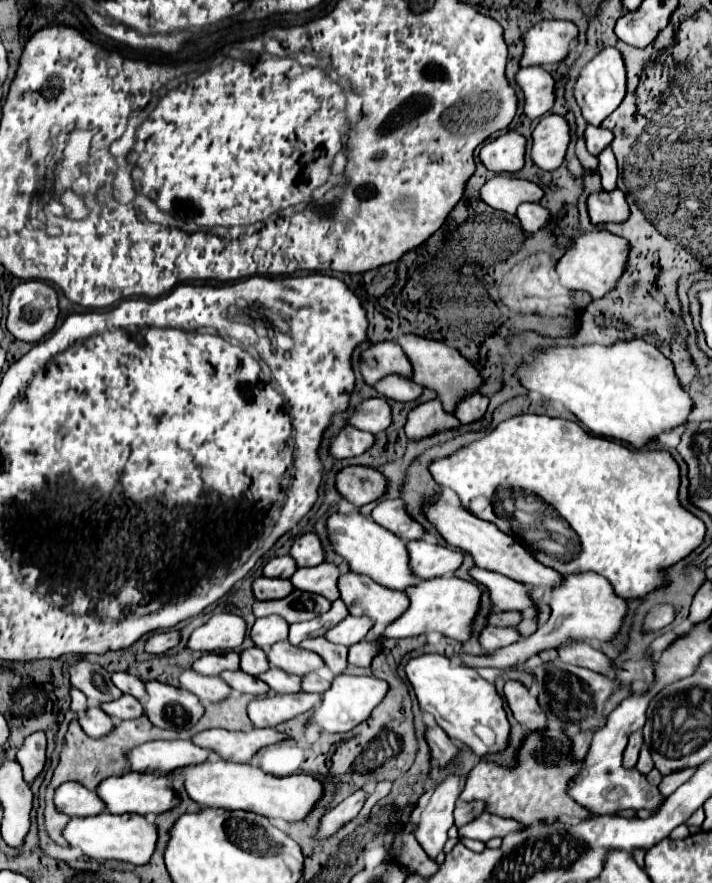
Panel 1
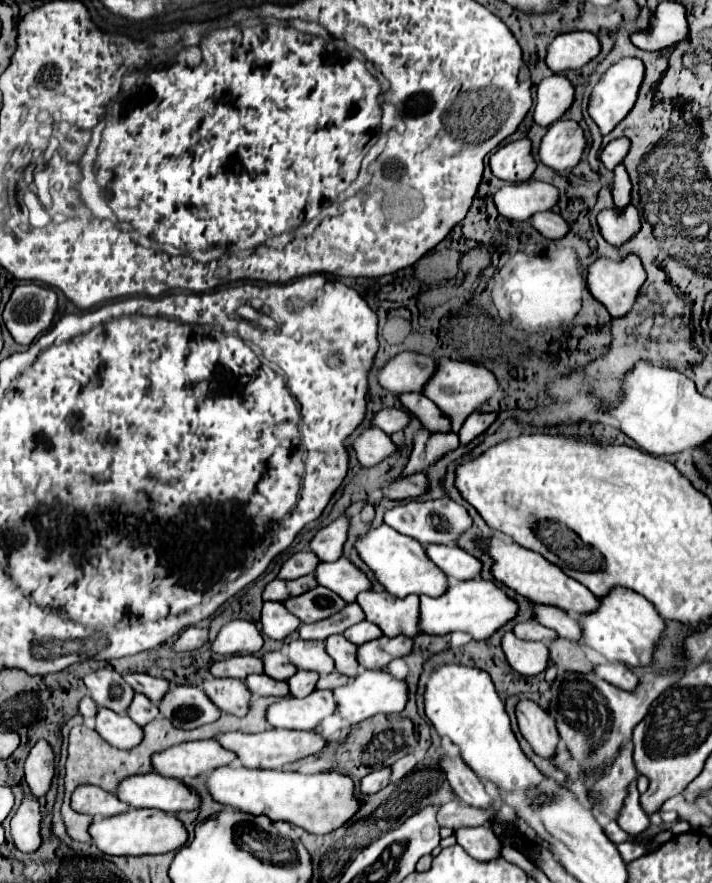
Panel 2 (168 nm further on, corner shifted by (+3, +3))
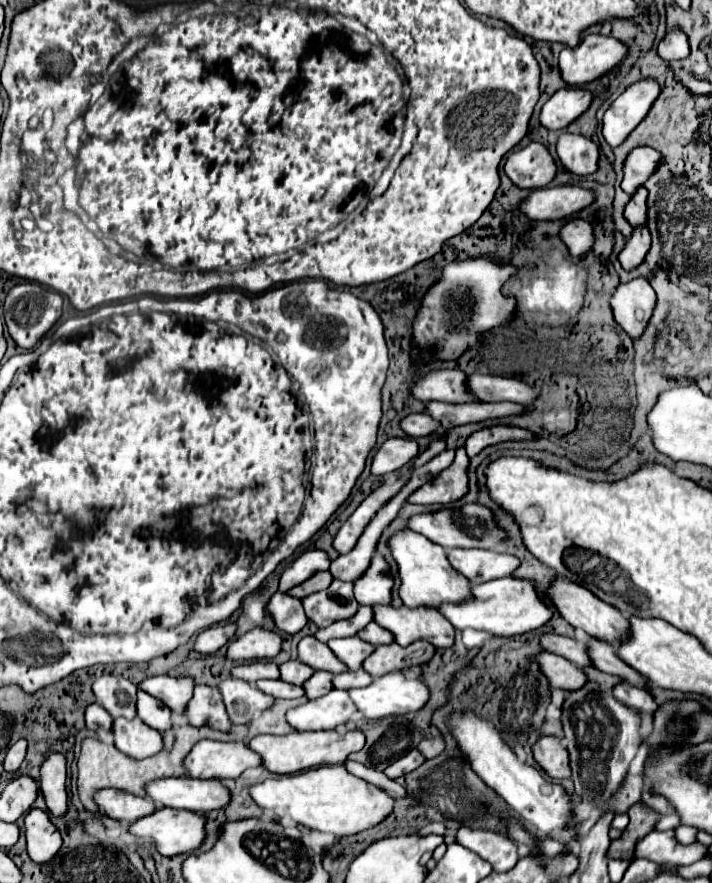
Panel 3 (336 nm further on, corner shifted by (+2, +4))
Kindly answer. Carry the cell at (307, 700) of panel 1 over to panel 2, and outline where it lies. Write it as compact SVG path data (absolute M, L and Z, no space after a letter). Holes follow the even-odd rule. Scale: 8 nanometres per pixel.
M313 690L305 698L285 696L267 708L267 722L273 728L313 730L325 716L335 712L331 690Z

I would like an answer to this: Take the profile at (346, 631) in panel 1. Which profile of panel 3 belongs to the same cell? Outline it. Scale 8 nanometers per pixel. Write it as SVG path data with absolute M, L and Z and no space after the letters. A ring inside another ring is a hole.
M370 621L360 633L358 633L360 639L372 643L372 645L388 645L394 641L394 635L390 635L390 631L386 631L384 627L378 627L376 621Z

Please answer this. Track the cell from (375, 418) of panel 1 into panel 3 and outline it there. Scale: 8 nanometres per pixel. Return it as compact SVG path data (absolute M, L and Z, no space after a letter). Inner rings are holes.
M428 413L408 415L402 419L400 425L410 437L426 437L426 435L432 435L440 429L440 423L436 419L432 419Z

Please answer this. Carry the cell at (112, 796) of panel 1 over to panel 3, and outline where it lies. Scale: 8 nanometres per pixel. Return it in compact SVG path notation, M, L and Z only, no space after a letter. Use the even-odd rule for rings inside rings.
M170 777L170 779L156 779L146 785L146 797L150 797L156 807L174 807L174 809L188 809L188 811L212 811L230 803L230 791L218 779L192 779L192 777Z

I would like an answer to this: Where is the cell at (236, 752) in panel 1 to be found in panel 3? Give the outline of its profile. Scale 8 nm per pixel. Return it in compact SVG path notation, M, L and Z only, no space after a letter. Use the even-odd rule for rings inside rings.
M294 731L290 735L256 735L252 739L252 751L256 751L264 759L264 767L272 773L288 775L304 769L312 769L318 765L334 765L344 763L346 757L364 747L362 731L346 731L344 735L338 731Z

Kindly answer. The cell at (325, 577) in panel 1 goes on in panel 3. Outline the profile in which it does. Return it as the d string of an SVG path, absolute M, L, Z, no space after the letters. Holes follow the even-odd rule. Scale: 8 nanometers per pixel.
M378 553L374 555L368 571L354 583L354 595L360 605L390 605L392 603L394 581L390 577L390 567L386 559Z

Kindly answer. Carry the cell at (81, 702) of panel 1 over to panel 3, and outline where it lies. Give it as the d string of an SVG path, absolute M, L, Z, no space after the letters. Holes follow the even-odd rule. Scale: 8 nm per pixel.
M92 703L92 705L88 705L86 707L86 727L88 729L92 729L92 731L96 731L96 729L106 729L106 731L110 731L110 727L112 727L112 717L110 717L110 713L106 713L98 703Z

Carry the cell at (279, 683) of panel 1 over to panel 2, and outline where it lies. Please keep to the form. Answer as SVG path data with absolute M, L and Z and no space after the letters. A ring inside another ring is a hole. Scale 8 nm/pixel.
M297 670L287 684L289 684L289 690L291 690L291 694L295 698L305 698L307 694L311 694L315 690L317 680L319 680L319 674L317 672L307 672L307 670L299 672Z

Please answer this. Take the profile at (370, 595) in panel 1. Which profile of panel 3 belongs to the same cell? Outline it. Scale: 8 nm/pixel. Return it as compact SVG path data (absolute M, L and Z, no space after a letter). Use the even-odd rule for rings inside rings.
M374 607L374 619L378 625L386 627L398 645L406 647L414 641L430 641L436 647L452 647L456 629L442 619L442 613L428 607Z

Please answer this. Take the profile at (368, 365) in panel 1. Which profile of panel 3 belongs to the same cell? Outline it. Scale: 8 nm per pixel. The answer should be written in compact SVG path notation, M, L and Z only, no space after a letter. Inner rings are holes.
M440 369L428 373L412 387L412 395L424 403L428 401L476 403L478 401L466 387L466 373L460 369Z

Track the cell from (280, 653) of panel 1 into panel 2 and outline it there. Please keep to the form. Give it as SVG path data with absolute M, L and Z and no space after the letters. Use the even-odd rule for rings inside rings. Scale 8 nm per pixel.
M293 640L287 644L285 654L299 670L313 670L319 674L333 672L333 660L325 652L321 640Z

